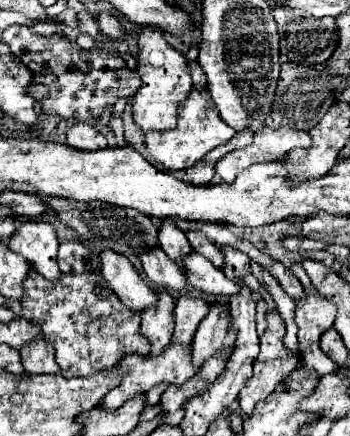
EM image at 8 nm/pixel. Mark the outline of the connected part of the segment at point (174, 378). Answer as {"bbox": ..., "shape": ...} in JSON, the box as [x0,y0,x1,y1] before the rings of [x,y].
{"bbox":[99,346,199,410],"shape":[[[167,346],[165,352],[157,358],[139,358],[139,356],[129,356],[123,358],[121,362],[125,376],[121,386],[117,386],[115,390],[111,390],[105,400],[101,400],[99,406],[103,406],[105,410],[117,410],[119,406],[123,406],[129,398],[137,396],[137,394],[145,394],[147,390],[151,390],[157,384],[173,384],[173,386],[181,386],[185,384],[191,376],[195,376],[199,370],[193,370],[193,366],[189,366],[189,354],[185,354],[185,350],[181,350],[181,346]]]}

